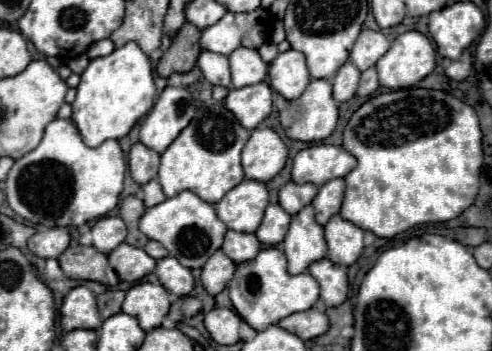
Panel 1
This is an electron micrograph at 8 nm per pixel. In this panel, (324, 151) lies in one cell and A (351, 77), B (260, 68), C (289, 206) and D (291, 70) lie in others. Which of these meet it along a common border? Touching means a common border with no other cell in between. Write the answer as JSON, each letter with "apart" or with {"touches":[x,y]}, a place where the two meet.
{"A":"apart","B":"apart","C":{"touches":[305,183]},"D":"apart"}

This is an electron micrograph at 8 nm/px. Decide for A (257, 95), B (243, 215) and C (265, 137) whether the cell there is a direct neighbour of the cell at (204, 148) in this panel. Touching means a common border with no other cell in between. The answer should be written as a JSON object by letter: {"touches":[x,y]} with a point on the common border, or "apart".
{"A":{"touches":[234,116]},"B":{"touches":[228,190]},"C":{"touches":[241,153]}}

